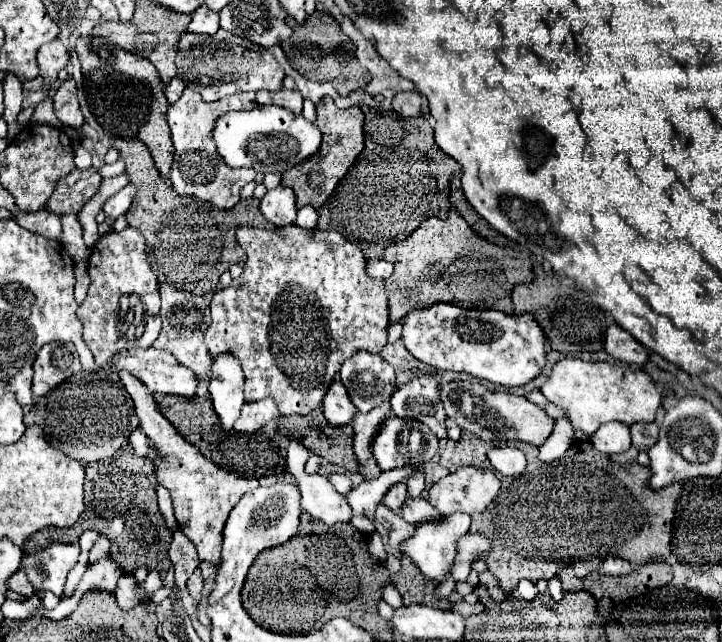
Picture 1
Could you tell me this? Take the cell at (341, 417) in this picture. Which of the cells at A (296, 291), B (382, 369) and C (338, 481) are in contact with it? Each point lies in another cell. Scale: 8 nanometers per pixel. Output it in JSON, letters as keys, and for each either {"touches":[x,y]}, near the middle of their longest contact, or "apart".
{"A":{"touches":[326,393]},"B":{"touches":[348,395]},"C":"apart"}

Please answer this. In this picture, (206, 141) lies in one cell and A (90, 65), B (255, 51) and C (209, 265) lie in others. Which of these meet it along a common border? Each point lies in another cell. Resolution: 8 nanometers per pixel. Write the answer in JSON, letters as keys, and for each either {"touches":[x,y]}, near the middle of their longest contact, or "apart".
{"A":{"touches":[171,140]},"B":{"touches":[219,98]},"C":{"touches":[195,197]}}

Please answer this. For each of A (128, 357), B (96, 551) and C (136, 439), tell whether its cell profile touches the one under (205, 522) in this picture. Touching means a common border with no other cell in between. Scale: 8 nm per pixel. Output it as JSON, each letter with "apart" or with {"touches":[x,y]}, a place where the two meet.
{"A":{"touches":[138,380]},"B":"apart","C":{"touches":[147,437]}}

